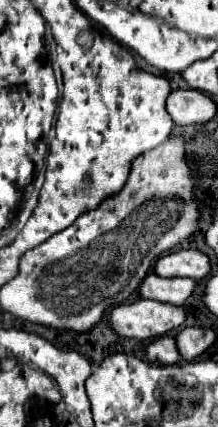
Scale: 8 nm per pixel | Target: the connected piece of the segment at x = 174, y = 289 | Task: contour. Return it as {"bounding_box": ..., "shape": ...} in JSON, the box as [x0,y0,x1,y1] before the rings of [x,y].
{"bounding_box":[139,272,197,304],"shape":[[[153,272],[147,274],[143,280],[139,294],[141,298],[171,302],[171,304],[185,304],[185,300],[193,294],[197,280],[193,278],[161,278]]]}

